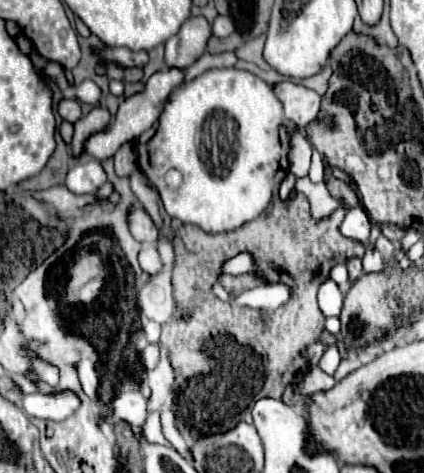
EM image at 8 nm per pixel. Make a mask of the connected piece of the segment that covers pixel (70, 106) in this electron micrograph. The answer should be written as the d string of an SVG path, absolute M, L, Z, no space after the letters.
M61 98L61 100L59 100L59 106L57 106L57 112L59 112L59 116L61 116L63 120L75 122L75 120L79 120L79 116L81 116L81 106L79 106L79 102L73 100L73 98Z

